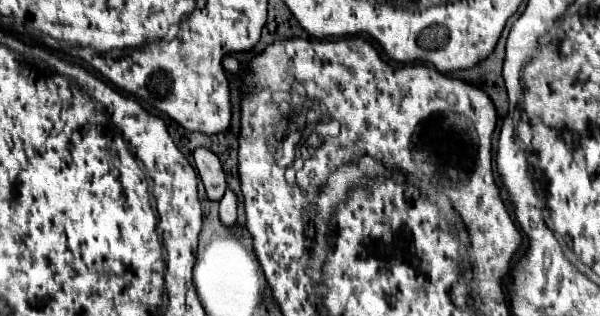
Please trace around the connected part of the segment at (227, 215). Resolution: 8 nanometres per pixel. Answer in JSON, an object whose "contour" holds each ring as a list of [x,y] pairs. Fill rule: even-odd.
{"contour":[[[226,188],[226,194],[220,200],[220,220],[226,226],[232,226],[236,220],[236,194],[230,188]]]}

